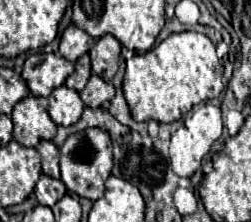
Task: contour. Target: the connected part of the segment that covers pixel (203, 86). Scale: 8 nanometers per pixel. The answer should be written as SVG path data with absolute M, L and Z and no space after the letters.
M183 31L173 33L165 41L161 41L157 47L147 51L145 55L133 55L127 59L125 79L123 79L123 93L129 103L131 115L137 121L159 121L159 123L171 123L177 121L183 113L187 113L193 105L219 97L223 91L223 65L219 57L215 55L215 45L207 35L195 33L195 31Z

